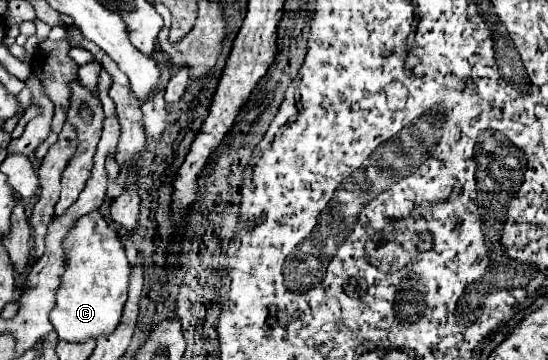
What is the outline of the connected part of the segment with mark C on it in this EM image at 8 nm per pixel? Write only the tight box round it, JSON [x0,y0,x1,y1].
[49,211,131,343]

